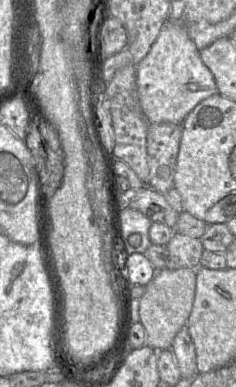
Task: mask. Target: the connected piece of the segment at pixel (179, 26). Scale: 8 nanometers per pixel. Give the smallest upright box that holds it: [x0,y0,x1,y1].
[136,21,218,124]

